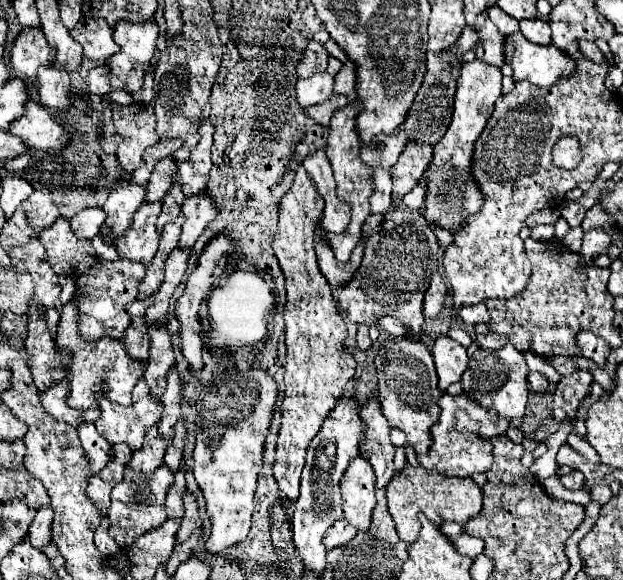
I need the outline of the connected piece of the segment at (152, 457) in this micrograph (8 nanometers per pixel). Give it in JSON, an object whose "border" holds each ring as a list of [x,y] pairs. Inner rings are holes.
{"border":[[[151,427],[147,431],[147,437],[145,437],[145,443],[141,449],[137,449],[133,455],[131,455],[131,461],[129,461],[129,469],[131,471],[137,471],[137,473],[143,473],[147,477],[153,475],[153,471],[157,467],[161,467],[163,463],[163,455],[169,447],[169,441],[163,441],[157,437],[157,431],[155,427]]]}

